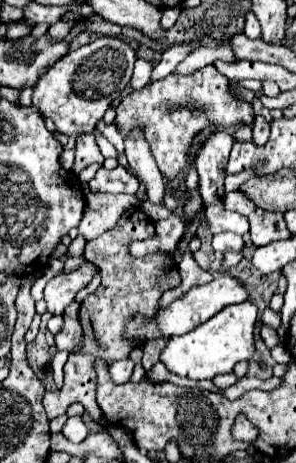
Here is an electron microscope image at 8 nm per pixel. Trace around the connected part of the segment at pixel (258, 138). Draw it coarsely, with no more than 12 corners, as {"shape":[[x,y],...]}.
{"shape":[[261,116],[253,122],[253,144],[265,146],[269,122]]}

